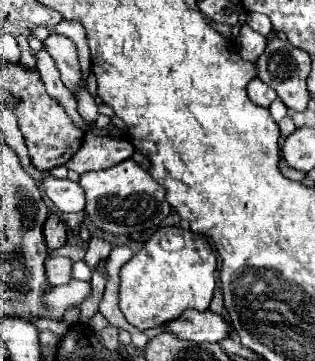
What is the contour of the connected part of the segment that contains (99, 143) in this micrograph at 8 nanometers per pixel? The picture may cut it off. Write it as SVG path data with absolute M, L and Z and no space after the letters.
M88 132L88 136L84 138L84 144L80 146L80 150L68 160L68 168L82 174L82 172L90 172L90 170L106 170L110 166L116 166L128 158L132 158L134 154L134 146L120 138L110 138L110 136L94 136Z

